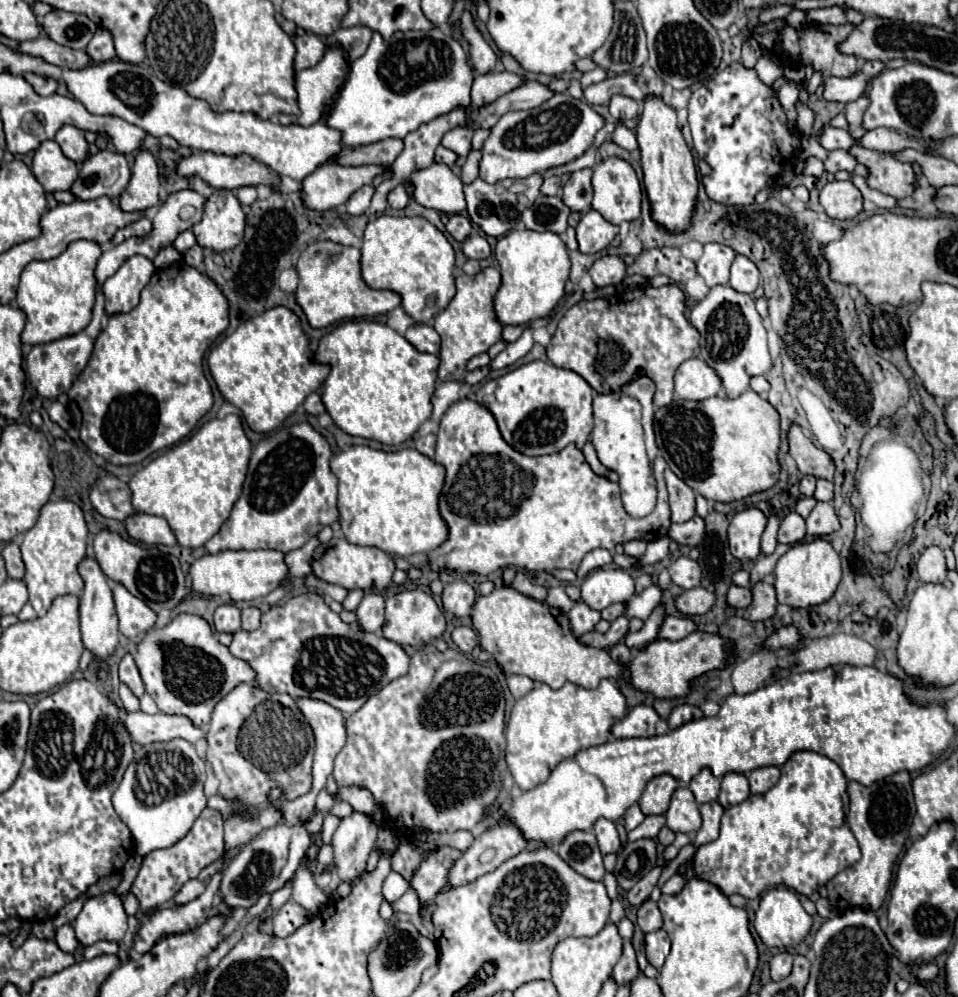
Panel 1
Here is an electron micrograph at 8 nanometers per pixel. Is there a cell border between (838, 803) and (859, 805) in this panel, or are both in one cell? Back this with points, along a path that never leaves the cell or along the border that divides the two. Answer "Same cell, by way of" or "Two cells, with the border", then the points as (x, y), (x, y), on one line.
Two cells, with the border (829, 882), (841, 870), (852, 867), (861, 859), (858, 840), (853, 836), (852, 830), (848, 827), (848, 823), (846, 823), (849, 810), (849, 782)

